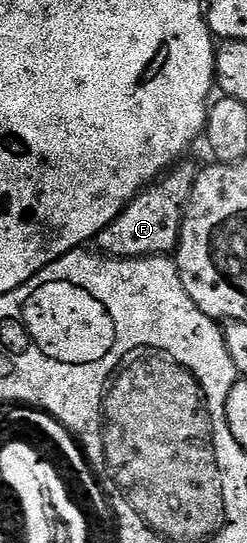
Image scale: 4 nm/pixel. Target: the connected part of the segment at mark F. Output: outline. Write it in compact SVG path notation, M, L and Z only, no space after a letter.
M182 161L161 175L133 201L123 208L123 212L95 239L95 246L100 253L111 258L152 258L169 256L177 249L177 240L181 231L181 217L185 215L185 205L191 196L197 170L191 163Z

